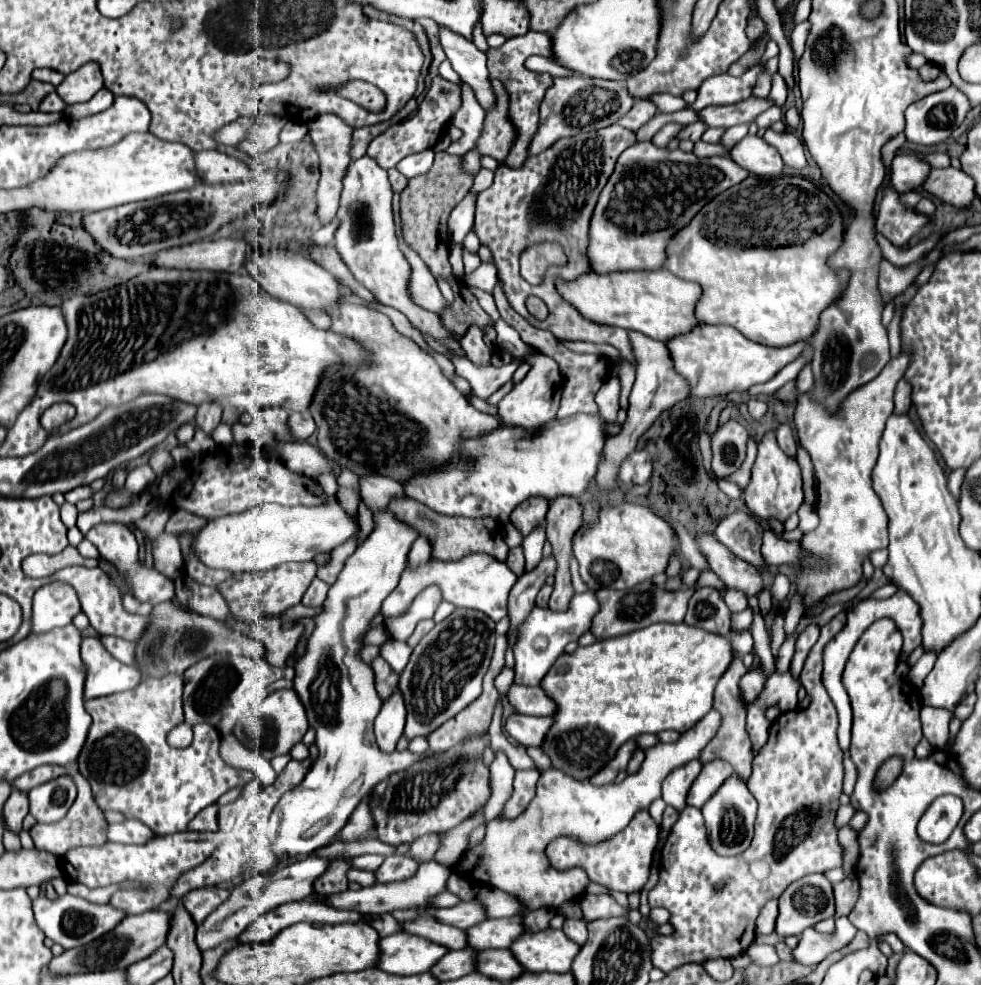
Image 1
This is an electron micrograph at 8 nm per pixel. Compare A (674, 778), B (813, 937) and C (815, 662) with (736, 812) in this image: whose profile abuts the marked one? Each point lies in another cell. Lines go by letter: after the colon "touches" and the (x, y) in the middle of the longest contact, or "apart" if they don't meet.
A: apart
B: apart
C: touches (753, 827)

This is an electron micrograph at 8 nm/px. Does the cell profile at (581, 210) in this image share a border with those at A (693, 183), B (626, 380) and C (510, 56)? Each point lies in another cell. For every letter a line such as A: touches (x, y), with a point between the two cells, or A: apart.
A: touches (596, 204)
B: touches (629, 362)
C: touches (517, 167)

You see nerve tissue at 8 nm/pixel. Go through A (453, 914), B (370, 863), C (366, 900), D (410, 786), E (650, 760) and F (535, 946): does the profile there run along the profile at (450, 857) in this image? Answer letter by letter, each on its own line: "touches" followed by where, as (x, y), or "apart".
A: apart
B: apart
C: touches (442, 863)
D: touches (461, 823)
E: touches (458, 858)
F: apart

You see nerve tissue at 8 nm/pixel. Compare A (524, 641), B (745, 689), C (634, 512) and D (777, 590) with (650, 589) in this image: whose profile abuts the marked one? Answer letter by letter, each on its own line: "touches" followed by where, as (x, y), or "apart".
A: touches (599, 609)
B: apart
C: touches (623, 589)
D: apart

